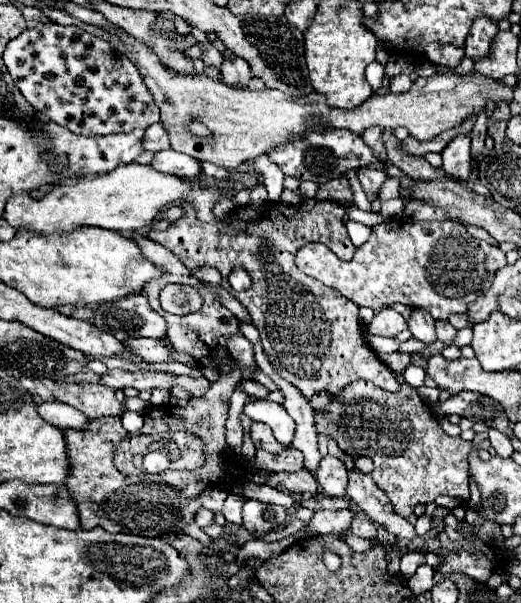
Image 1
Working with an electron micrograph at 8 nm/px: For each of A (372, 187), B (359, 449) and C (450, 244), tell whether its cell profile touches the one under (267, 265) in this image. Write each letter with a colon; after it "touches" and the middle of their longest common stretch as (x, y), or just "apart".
A: apart
B: touches (371, 382)
C: touches (320, 280)

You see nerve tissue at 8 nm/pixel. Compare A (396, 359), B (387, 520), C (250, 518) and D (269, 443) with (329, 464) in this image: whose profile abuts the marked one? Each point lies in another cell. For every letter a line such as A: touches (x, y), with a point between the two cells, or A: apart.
A: apart
B: touches (347, 485)
C: apart
D: apart

